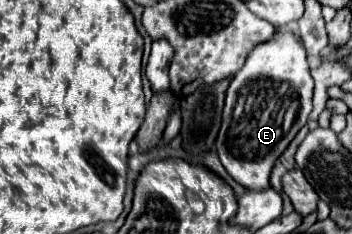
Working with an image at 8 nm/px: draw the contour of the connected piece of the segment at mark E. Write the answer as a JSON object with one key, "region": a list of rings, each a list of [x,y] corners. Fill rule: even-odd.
{"region":[[[278,28],[266,44],[258,44],[258,48],[250,52],[226,92],[222,128],[216,138],[218,156],[236,182],[248,190],[270,186],[274,162],[312,112],[312,86],[306,50],[292,30]]]}

